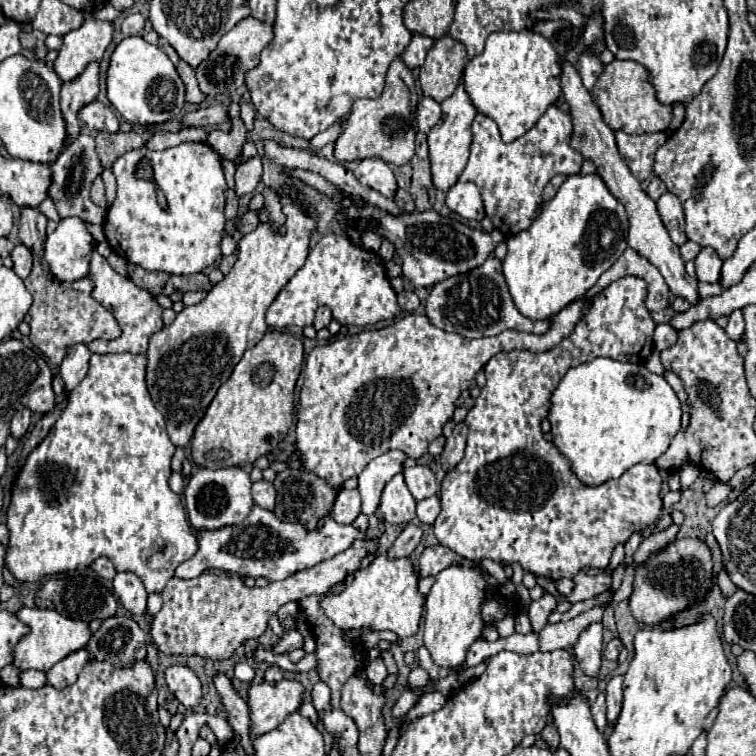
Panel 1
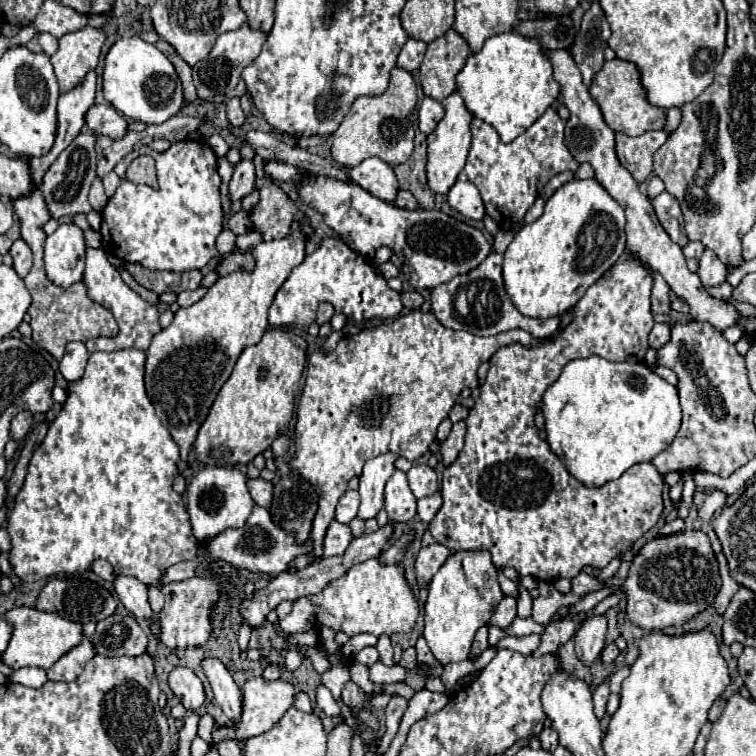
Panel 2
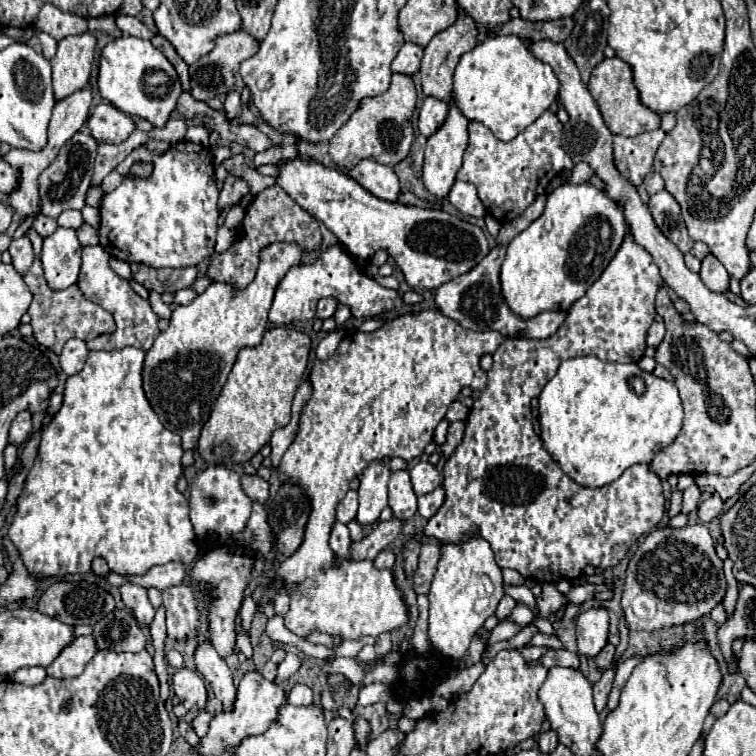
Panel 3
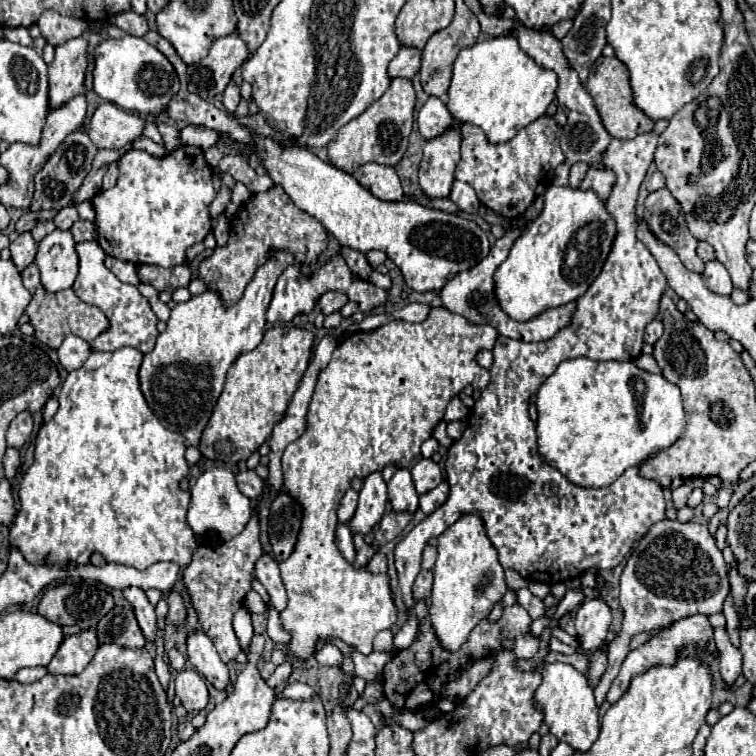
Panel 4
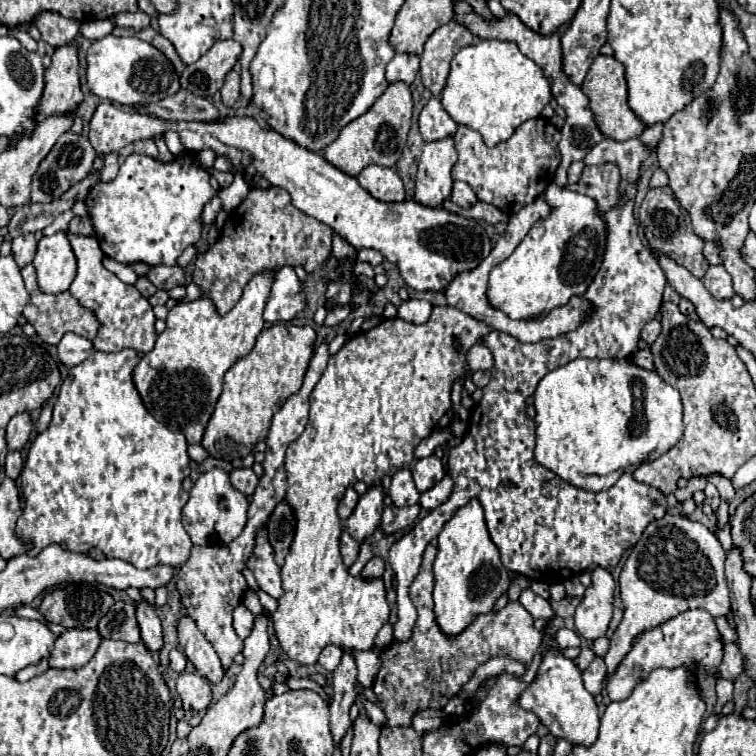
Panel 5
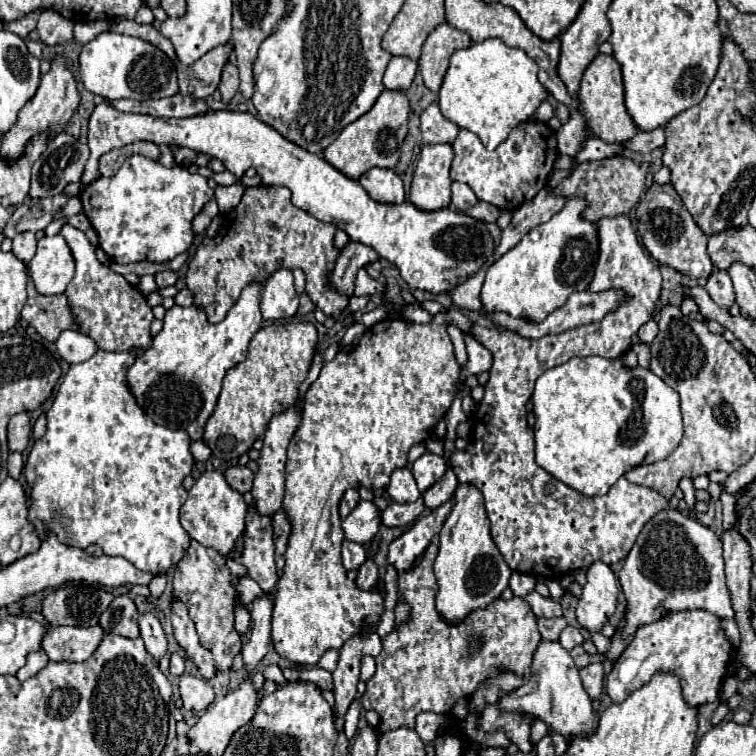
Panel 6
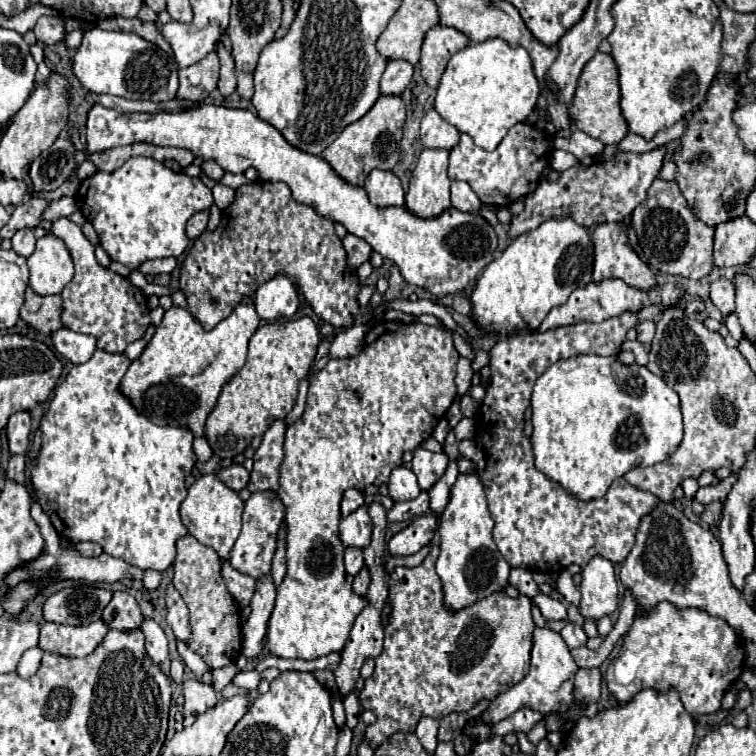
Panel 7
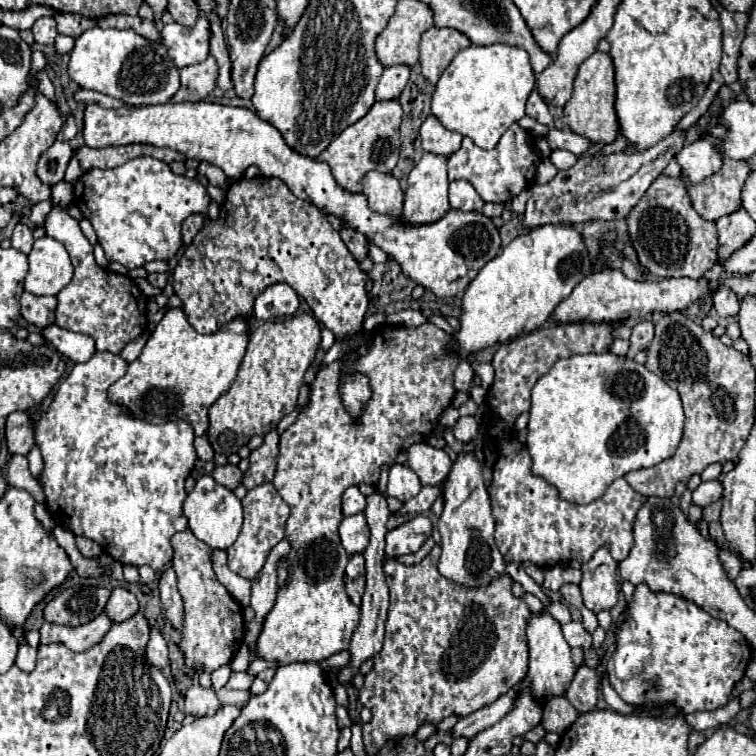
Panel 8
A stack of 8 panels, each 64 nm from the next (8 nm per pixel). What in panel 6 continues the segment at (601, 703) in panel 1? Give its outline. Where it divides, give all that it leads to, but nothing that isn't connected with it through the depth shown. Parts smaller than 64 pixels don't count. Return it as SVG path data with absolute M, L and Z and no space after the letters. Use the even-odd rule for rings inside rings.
M674 508L658 512L644 524L618 578L626 596L628 616L624 630L612 638L612 646L608 650L610 660L618 660L620 652L626 648L624 640L632 636L640 624L656 622L668 610L680 612L702 608L716 614L718 618L734 618L734 608L724 576L720 538L708 526Z

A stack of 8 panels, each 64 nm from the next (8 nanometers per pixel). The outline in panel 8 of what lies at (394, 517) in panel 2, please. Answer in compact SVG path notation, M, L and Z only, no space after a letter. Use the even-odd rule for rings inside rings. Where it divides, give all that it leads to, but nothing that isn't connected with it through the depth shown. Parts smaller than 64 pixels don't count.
M392 464L390 468L390 476L388 476L388 488L386 494L394 496L402 502L414 498L420 492L422 484L420 478L416 476L416 472L412 472L406 464Z

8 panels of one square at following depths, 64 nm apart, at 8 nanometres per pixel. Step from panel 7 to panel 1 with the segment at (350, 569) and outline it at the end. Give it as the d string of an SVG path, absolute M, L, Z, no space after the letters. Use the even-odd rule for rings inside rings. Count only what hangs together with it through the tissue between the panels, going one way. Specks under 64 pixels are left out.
M254 506L250 516L240 526L226 526L212 532L200 532L198 536L198 552L182 562L176 570L176 578L196 578L206 568L220 568L228 572L236 572L242 576L264 576L268 580L284 580L292 572L300 568L312 568L320 560L328 560L348 548L352 540L368 538L365 532L356 530L354 526L344 526L334 522L332 518L326 520L322 528L308 532L302 524L288 524L274 516L274 512Z

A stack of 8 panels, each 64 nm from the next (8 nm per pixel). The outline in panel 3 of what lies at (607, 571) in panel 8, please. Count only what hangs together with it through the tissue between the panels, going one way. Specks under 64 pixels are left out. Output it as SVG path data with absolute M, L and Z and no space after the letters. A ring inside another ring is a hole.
M588 608L576 618L576 636L580 654L592 658L604 646L608 638L608 610L606 608Z

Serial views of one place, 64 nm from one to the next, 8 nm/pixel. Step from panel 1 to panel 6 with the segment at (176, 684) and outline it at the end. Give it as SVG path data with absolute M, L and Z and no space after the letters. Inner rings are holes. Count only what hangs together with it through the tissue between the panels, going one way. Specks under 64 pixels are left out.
M184 674L180 676L180 696L184 700L184 712L198 714L212 704L214 690L210 688L208 680Z

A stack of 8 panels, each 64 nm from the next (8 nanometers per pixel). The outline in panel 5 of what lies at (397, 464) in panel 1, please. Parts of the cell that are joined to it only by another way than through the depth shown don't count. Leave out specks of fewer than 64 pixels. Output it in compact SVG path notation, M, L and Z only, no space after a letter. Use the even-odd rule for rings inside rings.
M374 486L364 496L360 496L358 506L354 508L352 516L346 520L346 532L356 542L364 542L378 528L380 518L382 518L382 510L384 510L382 488Z

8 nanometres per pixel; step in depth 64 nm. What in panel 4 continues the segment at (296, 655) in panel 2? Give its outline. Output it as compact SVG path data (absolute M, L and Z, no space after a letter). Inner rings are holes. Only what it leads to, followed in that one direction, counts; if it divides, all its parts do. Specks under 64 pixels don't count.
M284 662L284 664L282 664L282 666L278 666L278 668L276 668L276 672L266 680L266 684L268 684L270 688L278 688L280 684L286 684L286 680L288 680L290 672L292 672L292 666L290 666L288 662Z

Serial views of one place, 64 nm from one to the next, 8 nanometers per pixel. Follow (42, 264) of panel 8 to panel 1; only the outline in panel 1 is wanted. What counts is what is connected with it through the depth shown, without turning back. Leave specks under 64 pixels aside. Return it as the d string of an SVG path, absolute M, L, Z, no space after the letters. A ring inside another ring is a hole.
M64 218L58 228L48 234L44 260L60 282L74 282L88 274L88 256L92 252L92 234L80 218Z

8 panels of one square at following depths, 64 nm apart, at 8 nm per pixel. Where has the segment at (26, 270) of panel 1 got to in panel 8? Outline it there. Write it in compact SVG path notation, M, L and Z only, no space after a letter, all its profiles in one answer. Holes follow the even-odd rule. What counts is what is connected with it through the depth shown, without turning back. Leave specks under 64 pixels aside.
M16 224L14 234L12 234L12 246L24 254L28 254L32 250L34 238L32 238L32 230L26 224Z

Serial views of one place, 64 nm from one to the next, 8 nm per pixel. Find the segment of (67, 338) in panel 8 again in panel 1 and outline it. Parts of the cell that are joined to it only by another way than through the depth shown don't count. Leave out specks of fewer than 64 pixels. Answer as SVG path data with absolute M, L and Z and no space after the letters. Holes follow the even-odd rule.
M74 344L68 348L68 354L60 364L60 376L66 384L66 390L74 390L80 384L80 380L88 372L88 362L90 350L86 344Z

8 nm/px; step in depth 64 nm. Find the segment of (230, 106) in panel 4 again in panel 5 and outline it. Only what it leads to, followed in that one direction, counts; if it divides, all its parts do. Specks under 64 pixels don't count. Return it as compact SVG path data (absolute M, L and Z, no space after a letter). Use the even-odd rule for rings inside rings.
M230 70L226 74L226 82L224 86L220 88L220 94L222 94L222 102L226 106L234 106L234 102L238 100L240 96L240 74L236 70Z

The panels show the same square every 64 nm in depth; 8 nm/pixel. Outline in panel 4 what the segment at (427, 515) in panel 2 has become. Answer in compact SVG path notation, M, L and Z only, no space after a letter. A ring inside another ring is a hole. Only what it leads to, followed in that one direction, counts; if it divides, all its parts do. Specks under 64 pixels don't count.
M440 482L434 490L430 490L430 492L426 492L426 494L420 496L420 510L424 514L432 514L438 506L442 506L446 502L448 492L450 492L448 482Z

